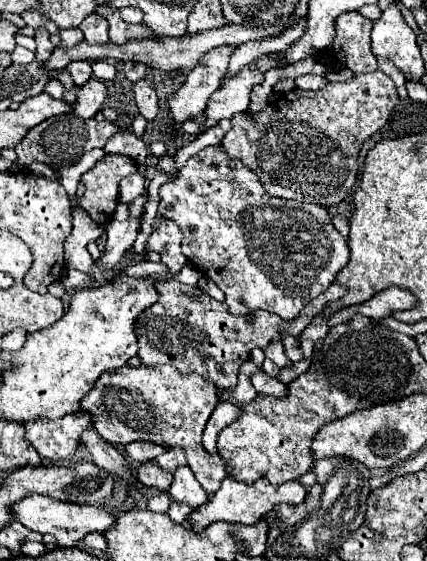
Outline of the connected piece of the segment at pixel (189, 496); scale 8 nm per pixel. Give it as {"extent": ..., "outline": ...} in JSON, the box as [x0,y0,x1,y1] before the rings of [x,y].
{"extent":[170,465,208,509],"outline":[[[186,465],[178,467],[178,471],[174,473],[174,483],[170,487],[170,495],[174,501],[186,503],[192,509],[198,509],[200,505],[208,503],[208,493],[200,487],[194,473]]]}

